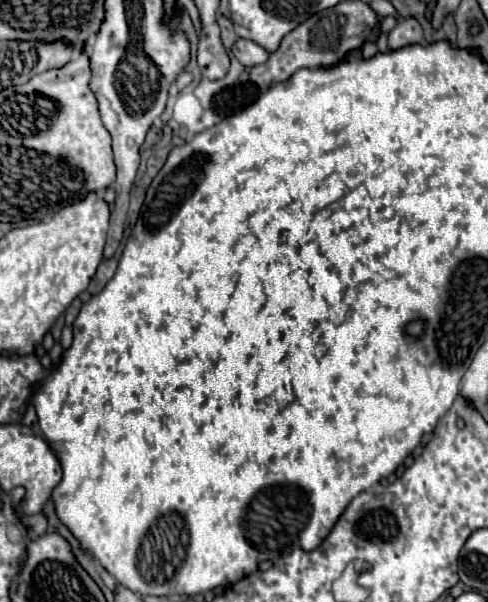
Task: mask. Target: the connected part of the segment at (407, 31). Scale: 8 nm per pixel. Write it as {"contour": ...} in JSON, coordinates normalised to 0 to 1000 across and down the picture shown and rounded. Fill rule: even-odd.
{"contour":[[[818,32],[814,45],[797,55],[797,81],[826,81],[838,75],[871,71],[871,58],[863,42],[850,32]]]}

